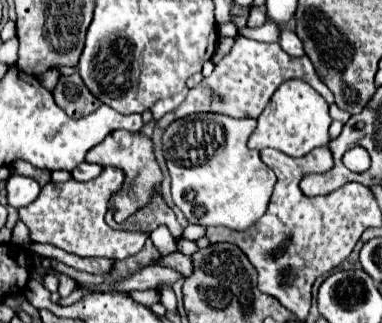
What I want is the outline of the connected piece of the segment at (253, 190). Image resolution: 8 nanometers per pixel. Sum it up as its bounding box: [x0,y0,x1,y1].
[163,114,276,230]

